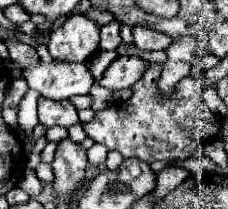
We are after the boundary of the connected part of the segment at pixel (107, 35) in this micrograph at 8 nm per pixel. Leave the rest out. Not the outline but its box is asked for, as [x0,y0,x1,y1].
[99,21,121,51]

